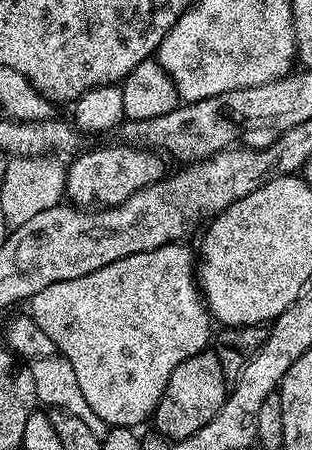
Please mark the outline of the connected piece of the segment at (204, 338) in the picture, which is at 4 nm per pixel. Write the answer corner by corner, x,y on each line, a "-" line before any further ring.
185,242
169,243
155,251
132,253
132,257
112,261
112,265
104,265
104,269
96,269
96,273
88,273
88,277
76,277
72,281
60,281
48,285
48,289
40,289
40,293
36,293
28,301
30,318
36,321
36,325
40,325
40,329
44,329
44,333
48,333
48,337
52,337
55,352
61,356
64,362
72,365
72,369
76,372
76,382
84,392
84,401
88,401
92,413
96,413
96,417
100,417
100,421
104,421
107,428
141,428
141,423
145,419
147,422
153,416
156,405
168,385
168,377
172,377
172,369
176,369
176,365
188,361
188,357
196,357
201,351
207,350
211,346
210,323
212,324
212,316
206,310
199,284
196,282
195,252
193,255
186,246

